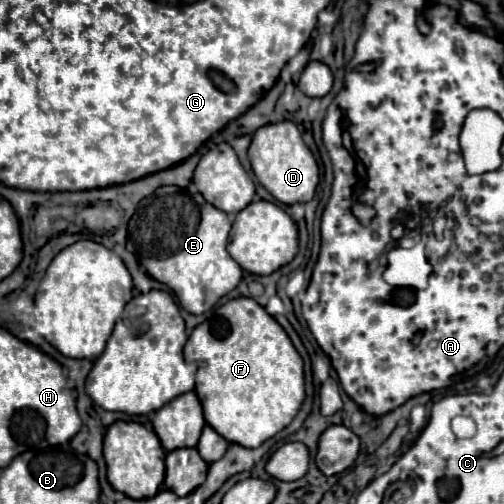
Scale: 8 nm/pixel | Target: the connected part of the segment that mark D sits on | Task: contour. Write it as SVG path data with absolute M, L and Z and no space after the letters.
M280 121L272 125L260 127L250 143L248 149L248 159L252 163L252 171L256 179L262 183L266 191L274 195L284 205L294 205L294 203L306 203L314 197L316 185L318 185L318 165L306 143L302 141L300 131L292 121Z

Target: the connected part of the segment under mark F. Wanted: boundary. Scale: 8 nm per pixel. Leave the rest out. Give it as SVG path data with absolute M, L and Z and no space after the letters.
M252 297L230 299L228 303L220 305L204 323L200 323L188 337L184 359L194 361L198 367L194 391L202 403L206 423L230 443L258 447L264 443L264 439L270 439L282 431L294 419L304 401L302 357L278 321L270 317Z

